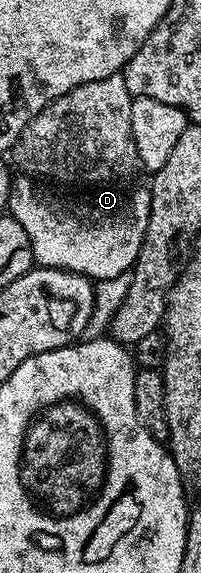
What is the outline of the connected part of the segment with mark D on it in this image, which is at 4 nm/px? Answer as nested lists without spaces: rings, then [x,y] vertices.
[[[118,72],[58,97],[28,123],[27,131],[20,137],[17,146],[17,163],[37,183],[37,187],[32,186],[29,191],[33,195],[35,209],[43,209],[43,213],[47,213],[47,218],[55,221],[55,225],[63,225],[63,229],[71,229],[71,233],[77,235],[131,225],[131,221],[135,221],[135,205],[139,205],[139,197],[151,197],[150,188],[139,185],[143,171],[132,134],[133,101],[122,72]]]

